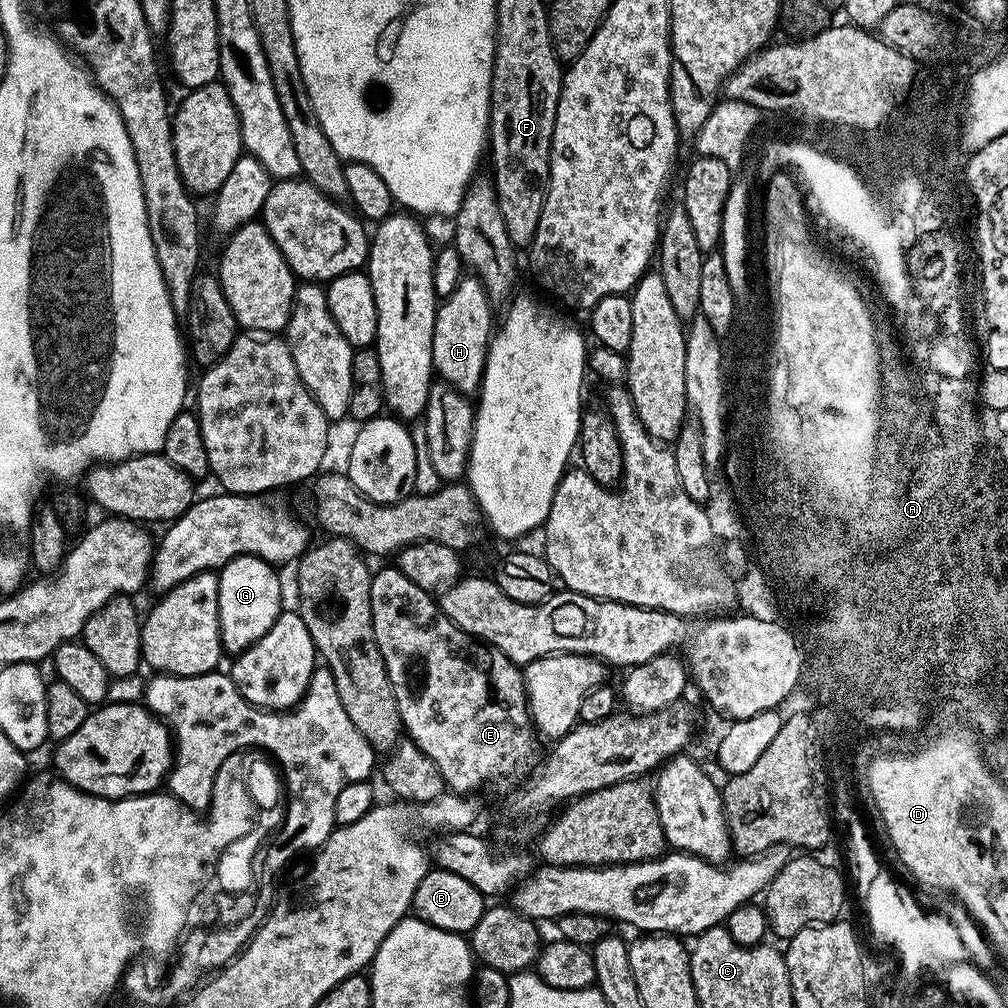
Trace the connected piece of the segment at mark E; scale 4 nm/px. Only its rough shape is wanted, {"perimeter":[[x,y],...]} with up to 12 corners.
{"perimeter":[[395,566],[374,638],[403,731],[457,794],[537,759],[523,671]]}

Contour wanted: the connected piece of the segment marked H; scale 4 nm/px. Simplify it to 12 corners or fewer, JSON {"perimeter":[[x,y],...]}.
{"perimeter":[[468,274],[436,309],[432,366],[479,393],[494,335],[482,282]]}

